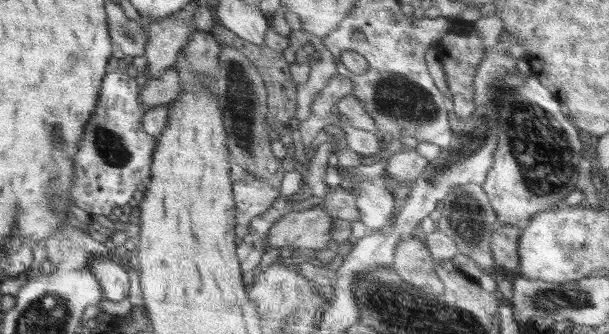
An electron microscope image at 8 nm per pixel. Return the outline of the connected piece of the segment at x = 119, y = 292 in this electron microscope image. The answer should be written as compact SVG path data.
M116 256L100 257L100 259L96 257L86 265L86 268L92 270L108 300L116 302L129 299L129 273L118 264Z

